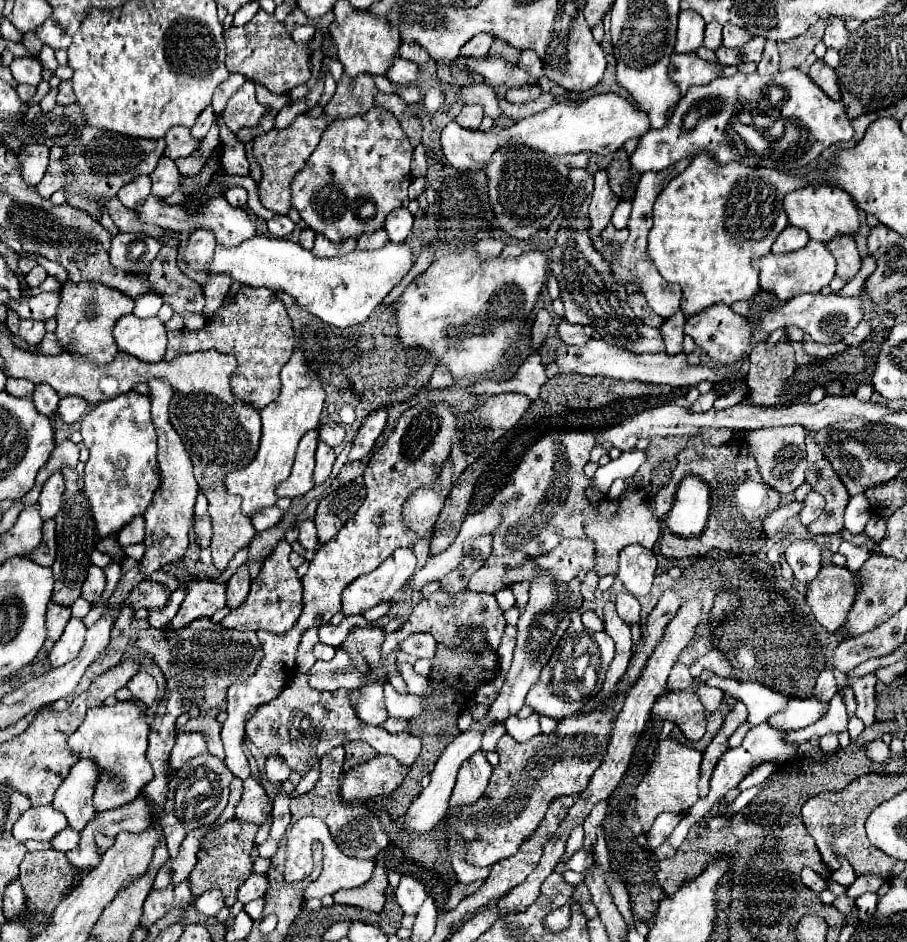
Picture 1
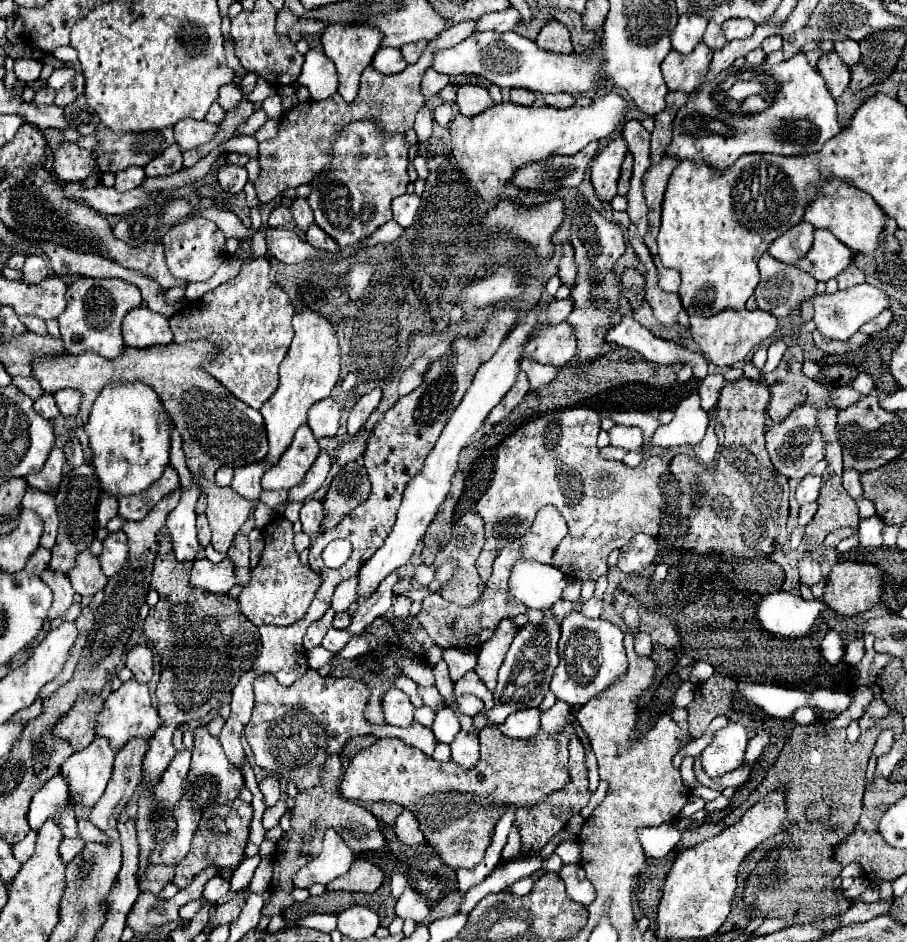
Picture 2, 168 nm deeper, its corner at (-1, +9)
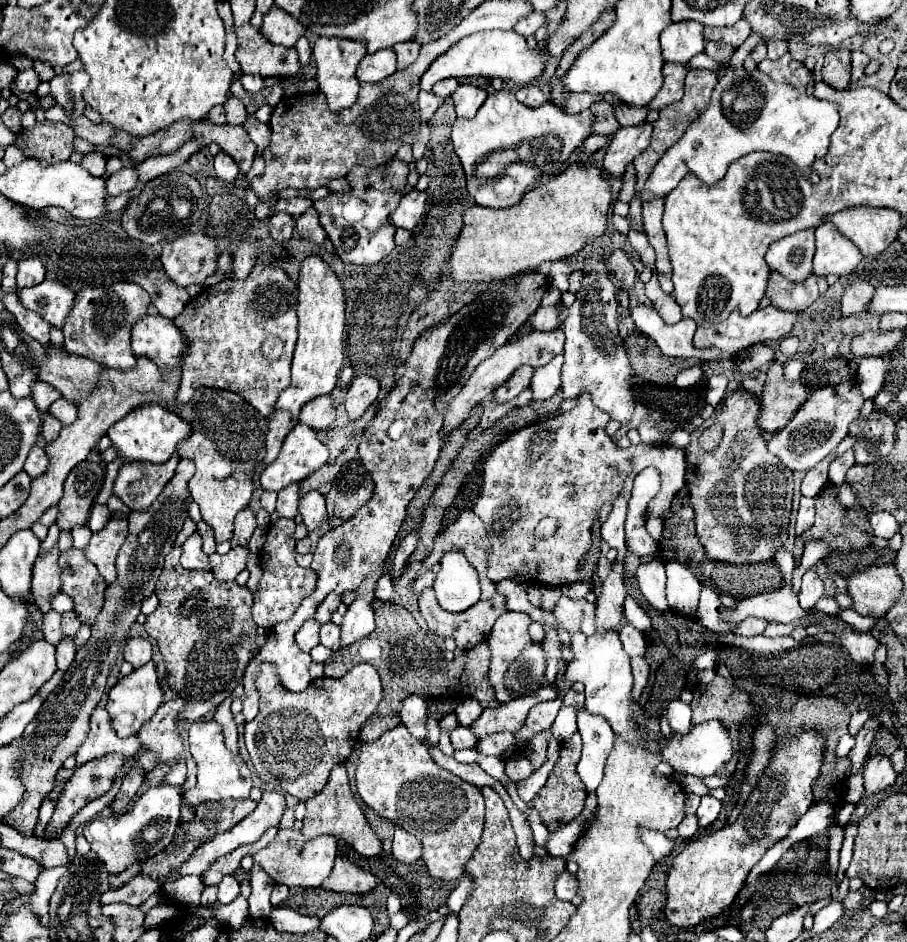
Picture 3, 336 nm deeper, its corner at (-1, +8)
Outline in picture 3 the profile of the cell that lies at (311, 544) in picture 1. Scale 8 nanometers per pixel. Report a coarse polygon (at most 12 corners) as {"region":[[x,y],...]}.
{"region":[[310,490],[298,506],[308,530],[326,518],[324,496]]}

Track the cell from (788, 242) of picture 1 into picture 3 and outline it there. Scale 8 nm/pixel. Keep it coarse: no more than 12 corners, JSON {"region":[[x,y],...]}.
{"region":[[814,230],[776,240],[764,256],[792,282],[814,274]]}

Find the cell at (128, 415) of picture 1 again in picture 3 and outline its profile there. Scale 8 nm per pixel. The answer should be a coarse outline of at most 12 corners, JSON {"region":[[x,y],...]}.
{"region":[[154,404],[108,428],[124,462],[160,464],[190,424]]}

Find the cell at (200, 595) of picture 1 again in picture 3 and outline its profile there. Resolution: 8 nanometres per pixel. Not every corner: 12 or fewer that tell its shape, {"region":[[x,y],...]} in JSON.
{"region":[[236,546],[228,554],[212,554],[212,574],[234,580],[246,568],[248,548]]}

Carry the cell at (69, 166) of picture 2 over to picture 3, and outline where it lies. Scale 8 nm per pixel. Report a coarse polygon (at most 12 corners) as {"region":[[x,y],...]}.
{"region":[[98,152],[84,156],[84,166],[92,176],[102,176],[106,170],[106,156]]}

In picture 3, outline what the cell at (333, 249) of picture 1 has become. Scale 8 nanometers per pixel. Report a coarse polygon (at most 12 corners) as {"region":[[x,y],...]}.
{"region":[[314,208],[298,218],[296,230],[304,240],[324,246],[326,232]]}

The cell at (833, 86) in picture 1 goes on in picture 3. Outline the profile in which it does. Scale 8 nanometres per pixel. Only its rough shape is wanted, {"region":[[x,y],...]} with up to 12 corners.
{"region":[[850,52],[826,54],[822,80],[832,88],[850,84]]}

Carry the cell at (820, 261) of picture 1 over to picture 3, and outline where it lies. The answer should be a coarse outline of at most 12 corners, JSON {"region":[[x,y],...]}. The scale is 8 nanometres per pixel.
{"region":[[832,222],[816,228],[816,276],[852,274],[862,252]]}

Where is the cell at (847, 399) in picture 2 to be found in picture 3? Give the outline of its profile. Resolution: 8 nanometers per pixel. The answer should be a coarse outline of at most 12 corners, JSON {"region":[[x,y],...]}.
{"region":[[856,382],[818,388],[768,440],[792,472],[814,468],[864,404]]}

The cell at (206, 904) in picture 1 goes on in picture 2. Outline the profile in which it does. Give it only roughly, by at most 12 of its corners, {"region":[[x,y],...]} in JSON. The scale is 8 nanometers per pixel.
{"region":[[212,877],[204,885],[202,897],[220,903],[228,897],[230,883],[224,877]]}

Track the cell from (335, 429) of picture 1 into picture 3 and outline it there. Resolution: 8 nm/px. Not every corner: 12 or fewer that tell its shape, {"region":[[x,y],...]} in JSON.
{"region":[[330,396],[308,400],[298,420],[324,430],[334,420]]}

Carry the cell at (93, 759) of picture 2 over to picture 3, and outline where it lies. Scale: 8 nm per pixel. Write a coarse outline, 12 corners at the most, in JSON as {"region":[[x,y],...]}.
{"region":[[98,706],[90,732],[76,752],[84,764],[102,754],[130,758],[138,736],[118,738],[110,714]]}

